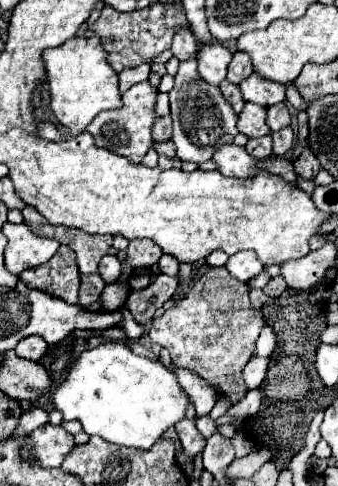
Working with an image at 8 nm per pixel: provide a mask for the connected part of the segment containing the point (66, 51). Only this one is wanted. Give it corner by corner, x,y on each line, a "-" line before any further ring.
73,37
55,49
45,49
43,53
45,81
37,85
31,97
31,109
39,109
43,105
43,89
49,89
47,107
53,113
55,121
67,129
63,135
59,125
53,121
37,123
37,137
45,141
65,141
69,137
77,137
87,125
95,119
97,113
107,109
117,109
121,105
121,93
117,89
117,73
107,63
107,53
101,49
97,37

